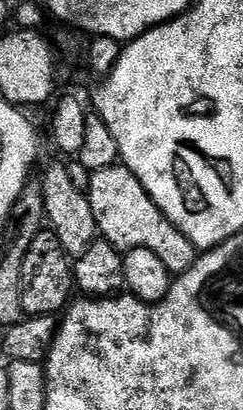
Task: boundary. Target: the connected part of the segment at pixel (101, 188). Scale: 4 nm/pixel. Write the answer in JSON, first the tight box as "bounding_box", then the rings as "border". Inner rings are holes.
{"bounding_box":[85,164,197,276],"border":[[[116,164],[94,171],[89,188],[85,193],[93,208],[93,216],[97,220],[97,228],[102,241],[113,244],[116,250],[126,252],[133,248],[149,248],[149,252],[157,252],[157,256],[161,256],[165,268],[169,268],[172,275],[175,276],[185,273],[195,262],[197,251],[193,243],[163,215],[161,208],[157,208],[157,204],[151,199],[149,192],[145,192],[141,180],[137,180],[137,176],[133,176],[129,167]]]}

